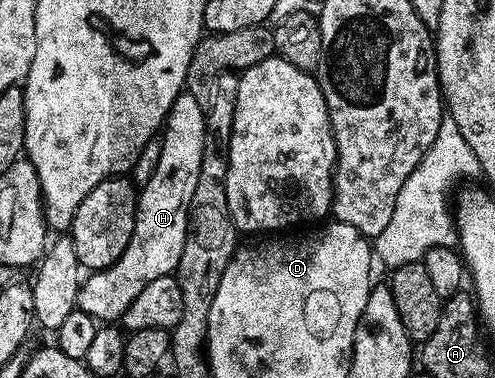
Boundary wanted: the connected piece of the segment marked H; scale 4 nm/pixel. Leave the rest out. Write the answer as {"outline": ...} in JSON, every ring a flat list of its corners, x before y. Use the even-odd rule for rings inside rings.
{"outline":[[183,91,180,97,174,102,174,106,168,111,168,118,164,122,162,129,162,154,158,158,158,170,154,170,154,174,150,178,150,182,142,185,138,192,136,201,136,221,134,222,134,234,130,238,130,246,126,246,126,250,122,254,122,258,118,262,114,262,114,266,104,269,103,272,93,272,83,277,80,286,80,303,78,307,86,314,90,314,98,322,116,322,123,317,124,311,130,306,130,302,134,302,134,298,138,298,138,294,142,294,142,290,146,286,150,286,150,282,154,282,154,278,162,278,175,273,178,262,182,258,182,246,186,242,186,230,188,229,188,207,190,206,190,198,194,198,194,186,198,186,198,174,202,170,202,142,206,138,206,122,204,121,206,109,198,106,198,101,191,96,188,91]]}

